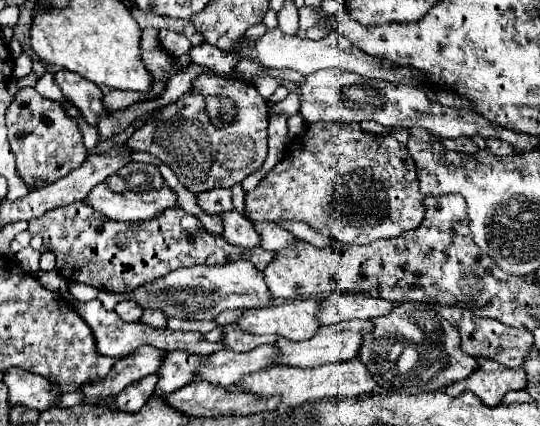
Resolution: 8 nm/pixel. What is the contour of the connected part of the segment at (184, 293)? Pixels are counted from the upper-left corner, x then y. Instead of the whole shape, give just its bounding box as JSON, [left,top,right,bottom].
[98,260,272,320]

